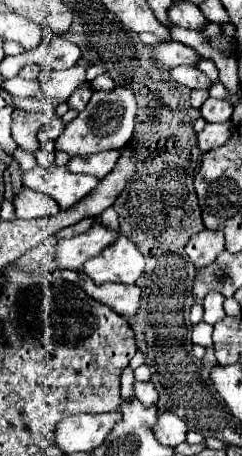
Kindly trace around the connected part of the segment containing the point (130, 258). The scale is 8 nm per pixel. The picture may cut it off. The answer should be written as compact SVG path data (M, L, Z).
M120 237L114 245L106 247L100 255L88 259L84 263L84 273L96 281L96 285L102 285L106 281L112 281L112 283L134 283L140 275L142 275L142 269L144 269L144 257L142 253L136 249L136 245L128 239L128 237Z

